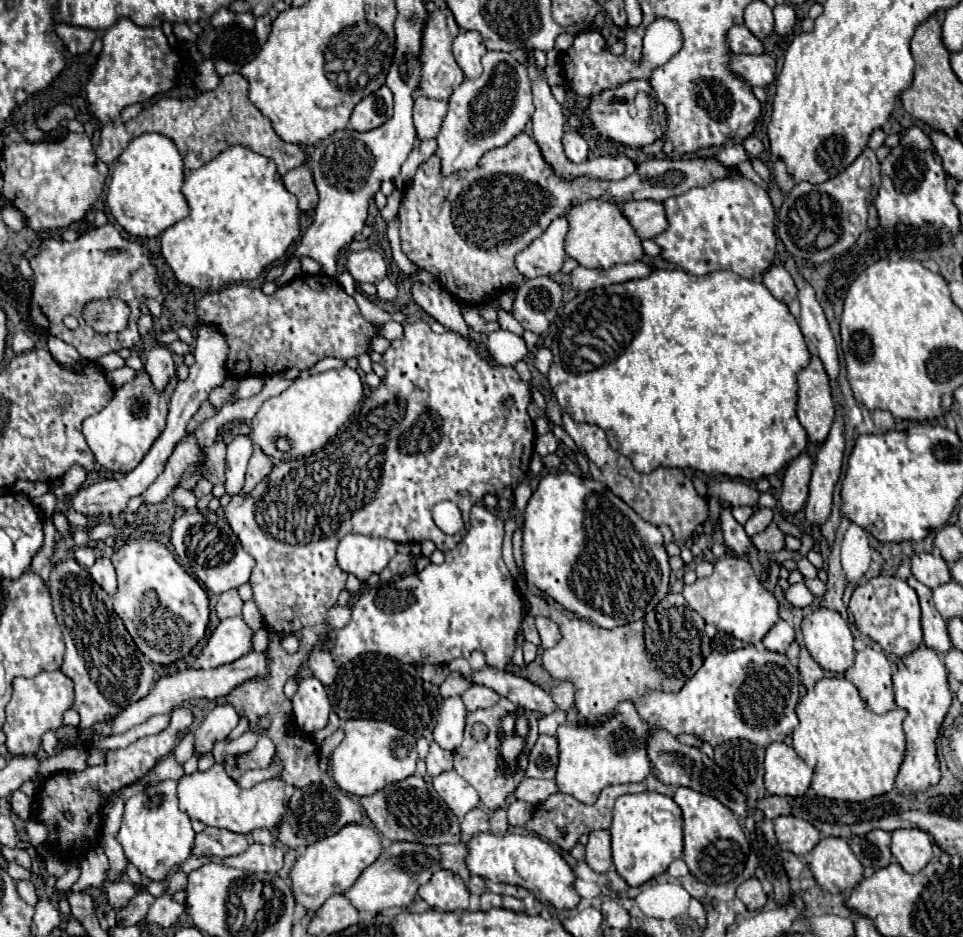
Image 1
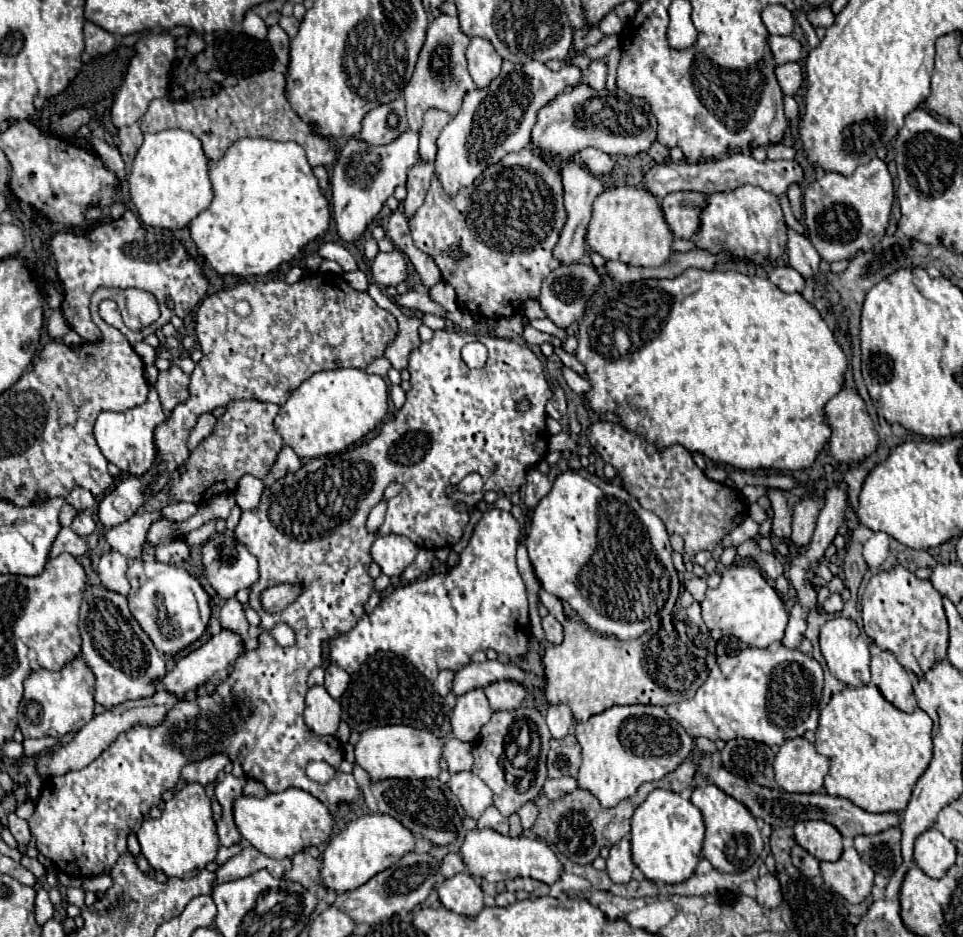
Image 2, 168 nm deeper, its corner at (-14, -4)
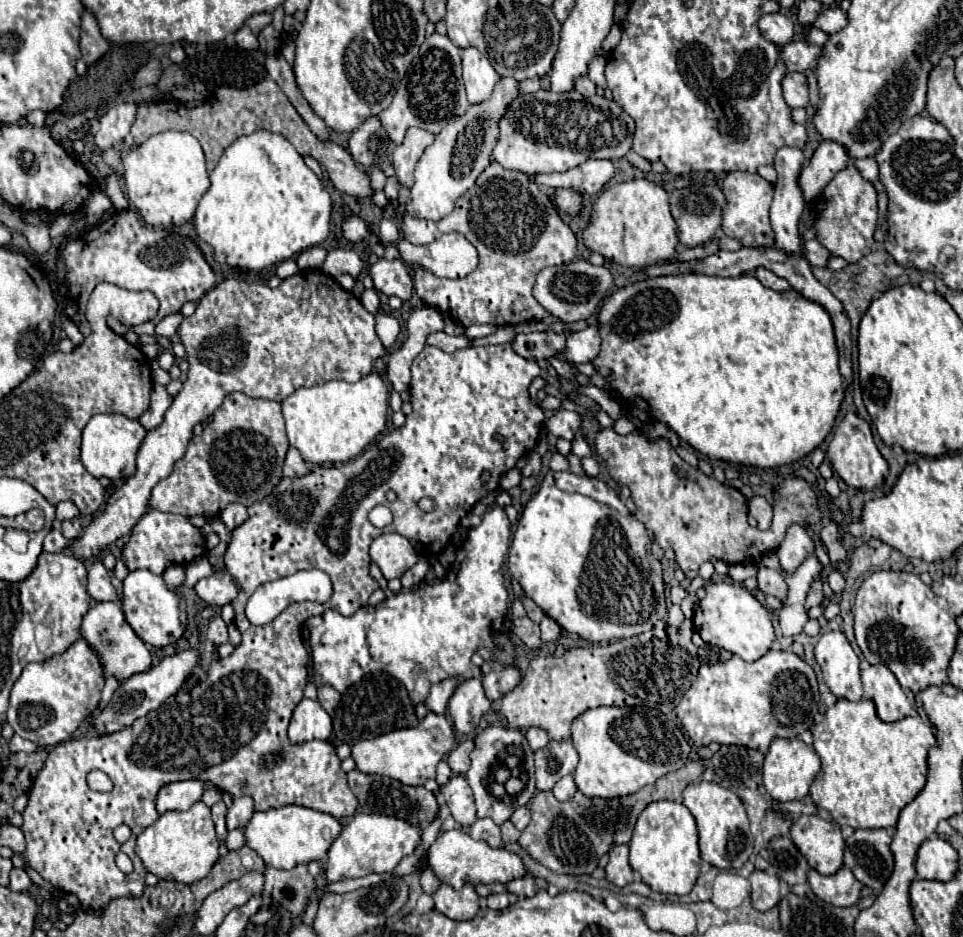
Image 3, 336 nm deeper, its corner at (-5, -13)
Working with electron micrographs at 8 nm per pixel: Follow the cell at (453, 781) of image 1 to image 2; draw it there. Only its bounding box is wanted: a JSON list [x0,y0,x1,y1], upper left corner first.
[448,772,492,820]

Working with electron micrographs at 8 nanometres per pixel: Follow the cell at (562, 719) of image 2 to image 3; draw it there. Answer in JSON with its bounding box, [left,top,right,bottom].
[525,727,549,751]

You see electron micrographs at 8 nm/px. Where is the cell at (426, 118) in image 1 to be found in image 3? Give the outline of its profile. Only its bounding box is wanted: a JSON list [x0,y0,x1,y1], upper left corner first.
[393,127,435,187]

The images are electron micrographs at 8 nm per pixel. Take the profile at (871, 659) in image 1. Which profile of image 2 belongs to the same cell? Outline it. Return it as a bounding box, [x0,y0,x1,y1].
[872,652,916,712]

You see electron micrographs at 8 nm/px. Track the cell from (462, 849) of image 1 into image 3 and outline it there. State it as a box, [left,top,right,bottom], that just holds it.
[421,867,441,895]

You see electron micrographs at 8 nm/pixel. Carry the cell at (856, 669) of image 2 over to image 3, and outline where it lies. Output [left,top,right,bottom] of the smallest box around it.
[815,631,863,701]

